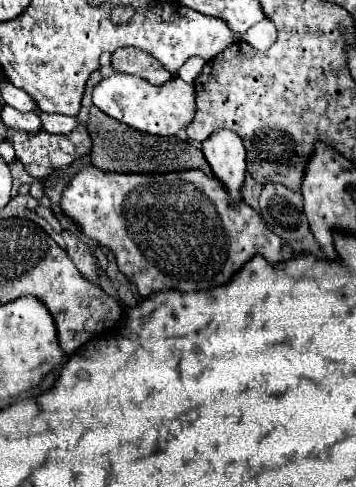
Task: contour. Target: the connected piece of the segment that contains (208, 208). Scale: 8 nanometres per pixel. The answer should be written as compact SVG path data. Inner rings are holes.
M93 165L89 167L83 167L77 175L73 175L73 179L67 183L67 187L63 189L63 195L61 195L61 211L65 217L69 217L85 237L89 239L95 239L101 247L107 247L113 251L115 259L117 259L117 265L119 265L119 271L135 283L139 295L143 299L151 297L153 293L157 291L181 291L181 293L189 293L189 291L207 291L207 289L213 289L213 287L219 287L223 283L227 283L245 263L249 263L249 259L253 259L255 255L261 255L265 257L271 265L277 265L283 261L283 255L281 255L281 249L283 249L283 241L271 233L267 229L267 225L261 221L259 213L253 211L247 203L241 203L237 209L229 205L229 195L227 191L223 189L223 185L215 179L215 177L207 177L203 171L195 169L195 171L173 171L173 173L105 173Z

